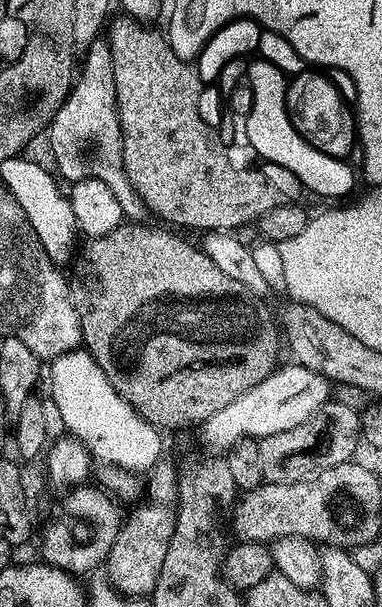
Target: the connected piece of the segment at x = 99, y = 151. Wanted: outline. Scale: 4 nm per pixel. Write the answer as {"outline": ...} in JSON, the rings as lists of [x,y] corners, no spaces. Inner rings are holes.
{"outline":[[[98,37],[88,51],[84,52],[85,64],[80,64],[72,89],[65,104],[55,113],[47,128],[51,156],[56,170],[69,179],[70,184],[84,179],[98,179],[111,188],[119,200],[122,216],[129,221],[146,218],[145,203],[129,183],[125,172],[125,158],[121,144],[121,122],[117,112],[115,93],[115,65],[111,61],[108,38]]]}

